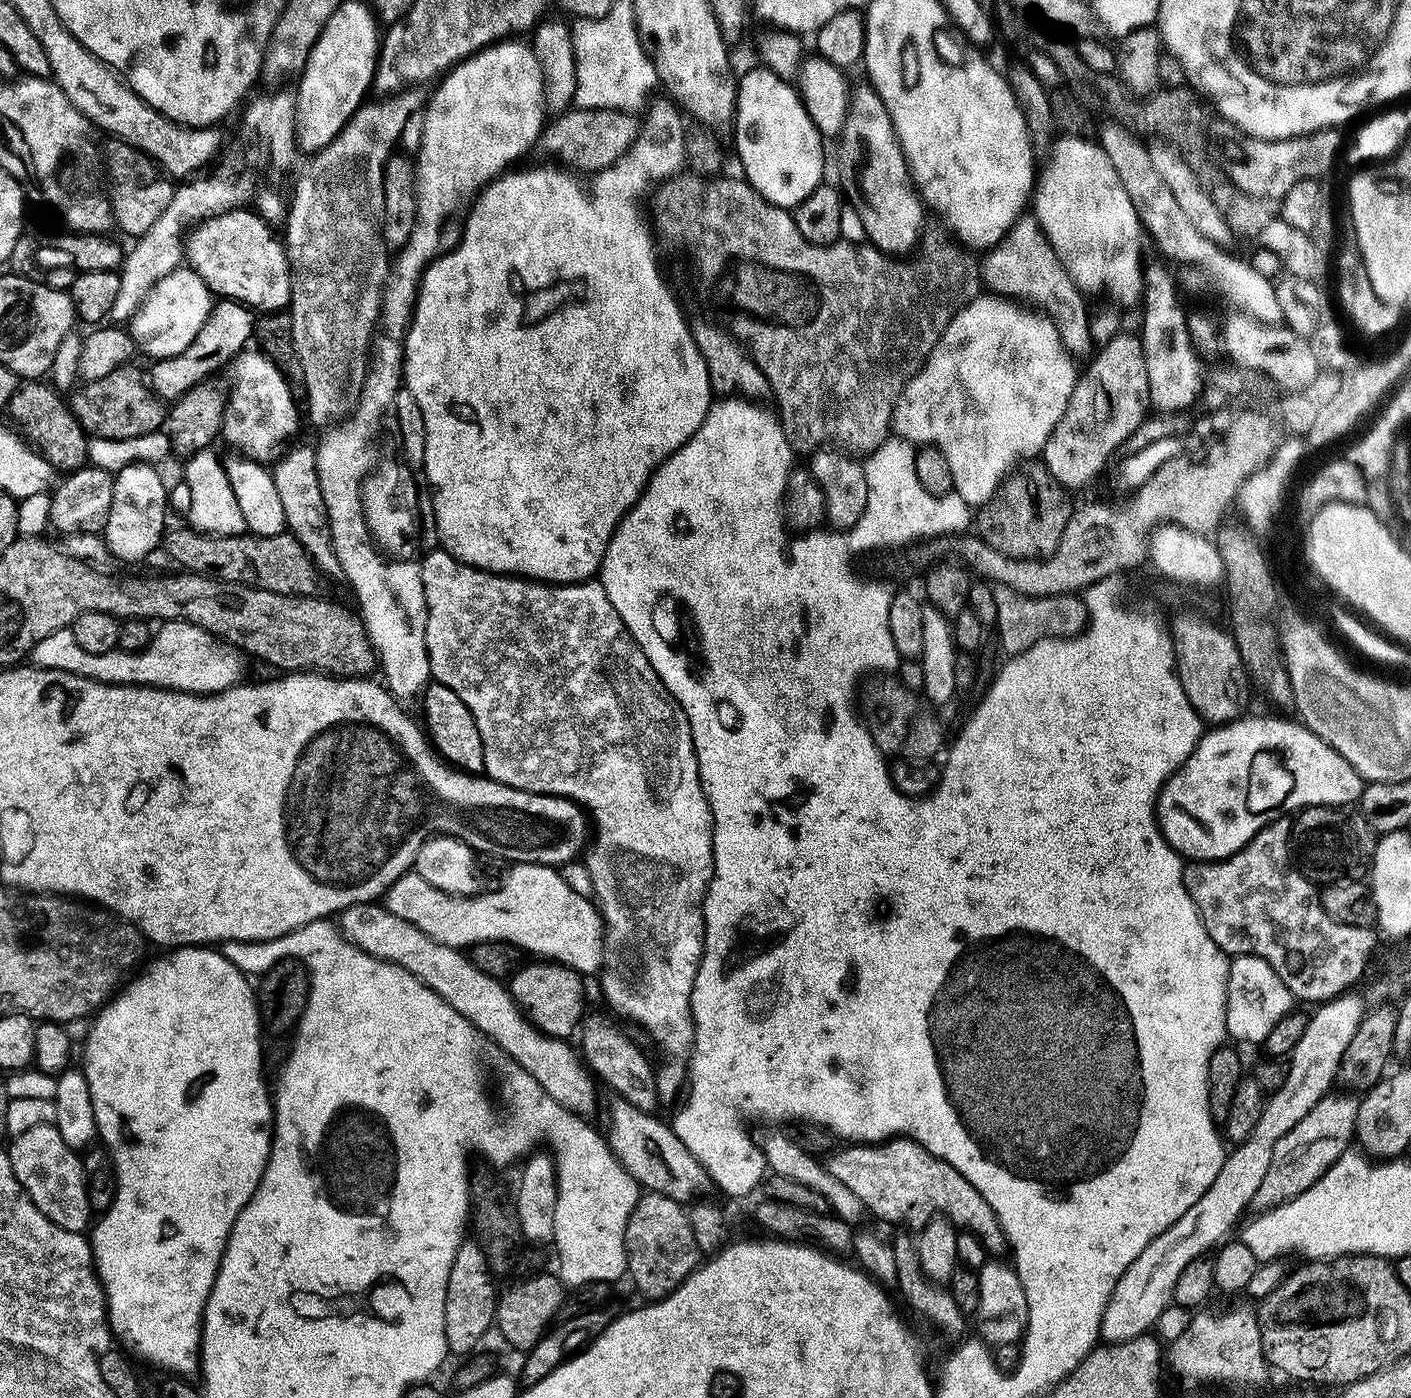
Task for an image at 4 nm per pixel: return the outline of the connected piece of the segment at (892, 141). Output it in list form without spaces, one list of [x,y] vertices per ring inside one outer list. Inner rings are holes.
[[[863,83],[851,89],[848,118],[838,140],[840,160],[844,163],[845,180],[842,188],[851,207],[856,208],[861,218],[867,243],[893,258],[900,258],[911,253],[922,239],[926,227],[926,205],[912,183],[912,174],[908,171],[909,161],[904,156],[894,122],[882,98],[871,83]]]

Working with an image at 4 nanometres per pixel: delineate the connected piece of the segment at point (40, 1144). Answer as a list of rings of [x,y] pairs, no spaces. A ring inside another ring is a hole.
[[[53,1124],[32,1126],[19,1136],[13,1137],[7,1147],[11,1169],[29,1198],[55,1225],[64,1230],[81,1232],[92,1211],[88,1204],[87,1184],[83,1159],[71,1149]]]

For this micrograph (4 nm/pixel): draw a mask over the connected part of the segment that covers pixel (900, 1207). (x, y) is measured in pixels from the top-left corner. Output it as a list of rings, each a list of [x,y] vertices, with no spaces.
[[[907,1136],[879,1142],[852,1142],[826,1160],[828,1173],[847,1186],[862,1201],[865,1209],[888,1224],[905,1224],[919,1230],[935,1216],[945,1216],[957,1229],[973,1232],[989,1254],[1000,1254],[1009,1247],[998,1214],[950,1162],[926,1151]]]

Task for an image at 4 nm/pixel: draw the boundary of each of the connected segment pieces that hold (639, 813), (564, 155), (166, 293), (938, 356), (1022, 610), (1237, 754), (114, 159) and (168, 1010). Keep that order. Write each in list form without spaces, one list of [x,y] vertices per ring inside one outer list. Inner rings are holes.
[[[432,550],[427,553],[428,557],[419,561],[421,568],[421,580],[424,583],[425,590],[425,606],[426,611],[426,650],[428,651],[428,666],[430,676],[437,684],[445,684],[450,690],[454,690],[454,694],[458,694],[458,698],[462,698],[462,702],[466,706],[466,710],[470,710],[470,714],[474,718],[474,722],[478,726],[478,734],[482,738],[482,746],[484,747],[484,772],[489,780],[496,780],[500,784],[505,784],[511,788],[518,790],[526,790],[527,792],[541,792],[544,796],[564,796],[568,800],[572,800],[575,804],[579,804],[585,809],[590,817],[591,823],[594,825],[594,839],[587,845],[586,857],[588,856],[588,876],[592,879],[592,892],[594,903],[600,913],[600,919],[604,926],[604,959],[602,961],[602,977],[604,976],[604,996],[608,999],[608,1004],[620,1016],[625,1016],[628,1020],[633,1020],[636,1024],[641,1024],[646,1031],[652,1035],[652,1040],[665,1052],[671,1062],[665,1062],[664,1065],[655,1069],[656,1093],[661,1101],[672,1100],[681,1092],[686,1084],[686,1070],[678,1070],[675,1066],[686,1066],[685,1061],[680,1058],[687,1057],[692,1051],[692,1043],[698,1034],[698,1028],[692,1025],[692,1008],[694,1009],[694,978],[698,974],[698,966],[700,959],[704,953],[704,895],[708,893],[708,883],[712,880],[712,811],[708,805],[708,799],[704,793],[704,787],[700,781],[698,774],[698,762],[696,761],[696,751],[694,750],[694,742],[692,741],[692,731],[688,725],[688,719],[684,713],[676,706],[676,701],[668,695],[668,691],[664,688],[664,683],[658,678],[658,674],[650,666],[650,662],[646,658],[646,654],[642,654],[642,650],[634,642],[632,635],[628,633],[628,627],[622,622],[622,618],[618,614],[618,610],[614,610],[614,606],[610,602],[610,598],[606,598],[606,590],[598,582],[577,582],[575,584],[545,584],[539,580],[529,580],[518,576],[510,576],[498,572],[484,572],[481,568],[471,568],[469,564],[463,564],[461,560],[456,560],[449,552],[443,550]],[[672,1004],[676,1004],[676,1008],[680,1012],[668,1012],[672,1008]],[[644,1008],[648,1012],[657,1012],[660,1017],[655,1020],[652,1016],[644,1016]]]
[[[571,108],[545,125],[538,144],[543,150],[559,156],[567,167],[591,174],[616,164],[637,140],[641,123],[633,114],[615,108]]]
[[[181,266],[162,279],[148,292],[148,297],[140,304],[140,309],[127,321],[127,331],[131,332],[132,340],[141,353],[152,356],[153,361],[174,358],[174,354],[182,354],[190,342],[194,342],[194,334],[202,330],[202,322],[210,314],[214,303],[214,293],[202,282],[202,278],[193,273],[191,267]]]
[[[981,294],[972,300],[966,307],[960,309],[958,315],[948,323],[942,338],[936,343],[936,349],[928,355],[928,360],[908,380],[908,385],[902,390],[902,394],[896,403],[896,409],[892,415],[892,426],[895,435],[902,440],[910,441],[913,446],[935,446],[946,456],[952,466],[954,491],[970,506],[983,506],[996,495],[996,489],[1005,483],[1008,471],[1011,470],[1019,456],[1032,456],[1043,449],[1044,444],[1050,438],[1054,426],[1062,418],[1066,406],[1070,402],[1072,387],[1078,379],[1078,367],[1074,361],[1073,353],[1064,347],[1062,338],[1058,334],[1054,321],[1045,316],[1039,310],[1029,310],[1021,306],[1017,301]]]
[[[997,587],[996,622],[1000,644],[1009,657],[1024,653],[1030,646],[1050,637],[1065,635],[1065,630],[1079,631],[1087,623],[1087,608],[1074,596],[1030,596],[1009,588]]]
[[[1247,716],[1205,731],[1190,758],[1162,786],[1156,799],[1156,822],[1164,841],[1189,861],[1225,860],[1242,850],[1272,820],[1305,808],[1355,805],[1364,793],[1366,781],[1358,770],[1302,723],[1291,724],[1272,716]]]
[[[116,142],[112,153],[107,153],[106,172],[110,180],[112,176],[112,184],[116,187],[112,187],[110,192],[115,223],[120,228],[124,227],[132,238],[138,238],[146,230],[150,230],[150,226],[158,222],[162,210],[170,206],[174,191],[173,177],[169,176],[152,157],[123,142]]]
[[[212,946],[178,948],[164,955],[168,956],[149,959],[139,969],[140,976],[133,975],[122,991],[113,995],[95,1013],[96,1021],[84,1040],[82,1071],[90,1090],[96,1131],[99,1139],[104,1139],[103,1147],[116,1168],[116,1197],[101,1219],[105,1220],[90,1232],[90,1243],[96,1274],[104,1288],[104,1302],[108,1305],[108,1323],[115,1329],[115,1339],[119,1343],[121,1340],[125,1349],[133,1348],[142,1359],[160,1368],[169,1368],[172,1371],[169,1373],[192,1378],[200,1371],[204,1307],[212,1293],[224,1247],[228,1245],[228,1236],[238,1214],[242,1214],[246,1202],[250,1202],[268,1165],[272,1149],[272,1117],[268,1114],[268,1100],[264,1100],[264,1084],[260,1084],[260,1064],[256,1064],[256,1012],[252,1012],[252,1000],[248,1000],[249,977],[225,959],[223,951]]]

